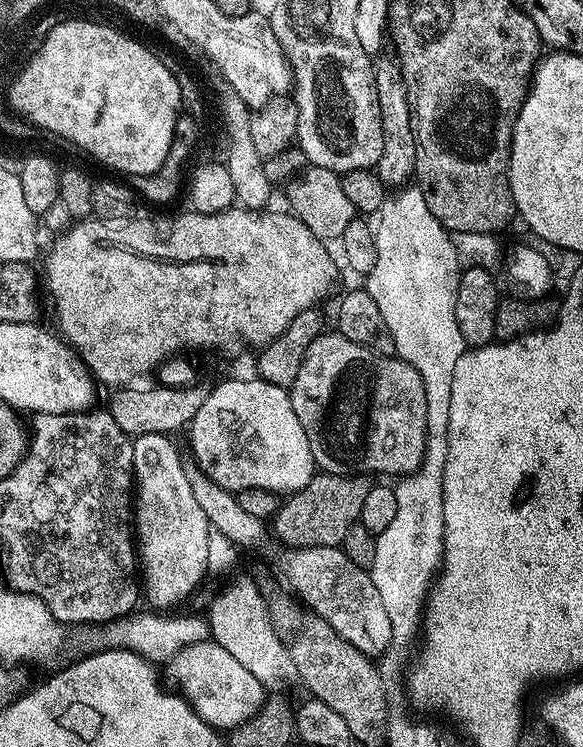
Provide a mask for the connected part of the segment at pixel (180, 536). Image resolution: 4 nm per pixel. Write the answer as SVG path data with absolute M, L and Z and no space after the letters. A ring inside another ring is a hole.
M155 432L154 434L142 434L135 437L132 442L134 458L132 459L132 474L134 477L134 543L138 549L138 568L142 573L142 588L146 593L146 600L149 600L151 607L156 610L172 610L175 604L180 604L200 583L203 582L204 576L208 572L208 559L206 558L206 542L210 525L206 514L202 514L202 506L198 506L198 501L194 499L194 490L190 490L190 482L186 478L185 461L180 461L180 452L176 449L176 444L171 435Z

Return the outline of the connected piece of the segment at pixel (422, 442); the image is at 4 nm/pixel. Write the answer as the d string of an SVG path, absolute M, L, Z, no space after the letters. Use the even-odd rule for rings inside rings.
M325 331L314 342L310 342L310 350L302 358L302 367L298 370L298 378L294 378L290 389L294 414L298 414L298 422L302 422L302 430L306 430L306 442L310 442L310 454L314 454L314 462L320 472L329 472L339 476L353 474L369 474L381 472L384 478L399 478L409 476L422 462L422 454L426 450L426 386L422 386L422 378L418 370L401 360L399 356L377 356L368 348L358 346L358 342L350 342L350 338L337 334L335 331Z

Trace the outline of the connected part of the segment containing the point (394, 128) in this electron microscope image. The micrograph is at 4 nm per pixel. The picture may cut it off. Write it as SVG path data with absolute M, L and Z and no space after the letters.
M384 54L375 61L376 93L378 110L382 118L382 158L376 163L374 171L386 186L404 186L413 179L416 167L416 139L412 125L412 111L406 94L404 79L400 77L400 66L392 54Z

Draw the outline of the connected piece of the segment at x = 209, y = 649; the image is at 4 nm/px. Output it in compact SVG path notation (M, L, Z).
M211 638L194 642L194 646L186 646L172 660L167 661L166 668L167 683L187 700L189 706L207 724L217 730L242 727L264 705L265 685L258 682L258 678L254 678L246 666L241 666Z

